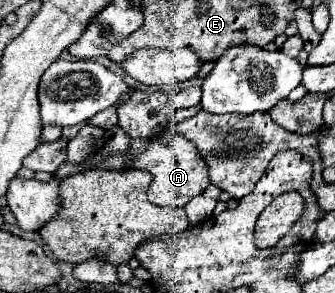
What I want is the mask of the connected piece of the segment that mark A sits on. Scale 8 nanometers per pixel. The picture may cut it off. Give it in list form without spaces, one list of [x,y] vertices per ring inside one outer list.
[[[167,128],[163,134],[153,138],[143,152],[137,152],[129,158],[131,168],[147,170],[153,174],[149,200],[157,206],[187,206],[193,196],[205,192],[209,182],[209,170],[205,160],[201,158],[197,146],[189,142],[185,136],[177,134],[175,128]]]

